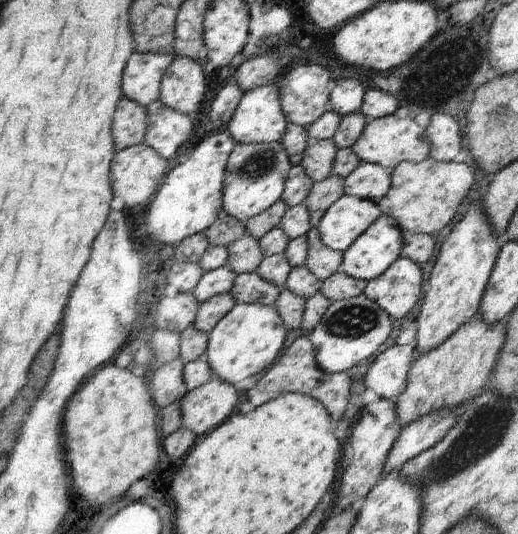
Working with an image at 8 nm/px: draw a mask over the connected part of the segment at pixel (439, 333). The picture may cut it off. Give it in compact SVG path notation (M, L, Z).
M479 199L472 202L464 218L456 223L441 245L430 280L423 293L423 305L417 317L417 351L421 355L439 347L461 325L473 320L479 309L486 283L498 257L500 247L492 233Z

